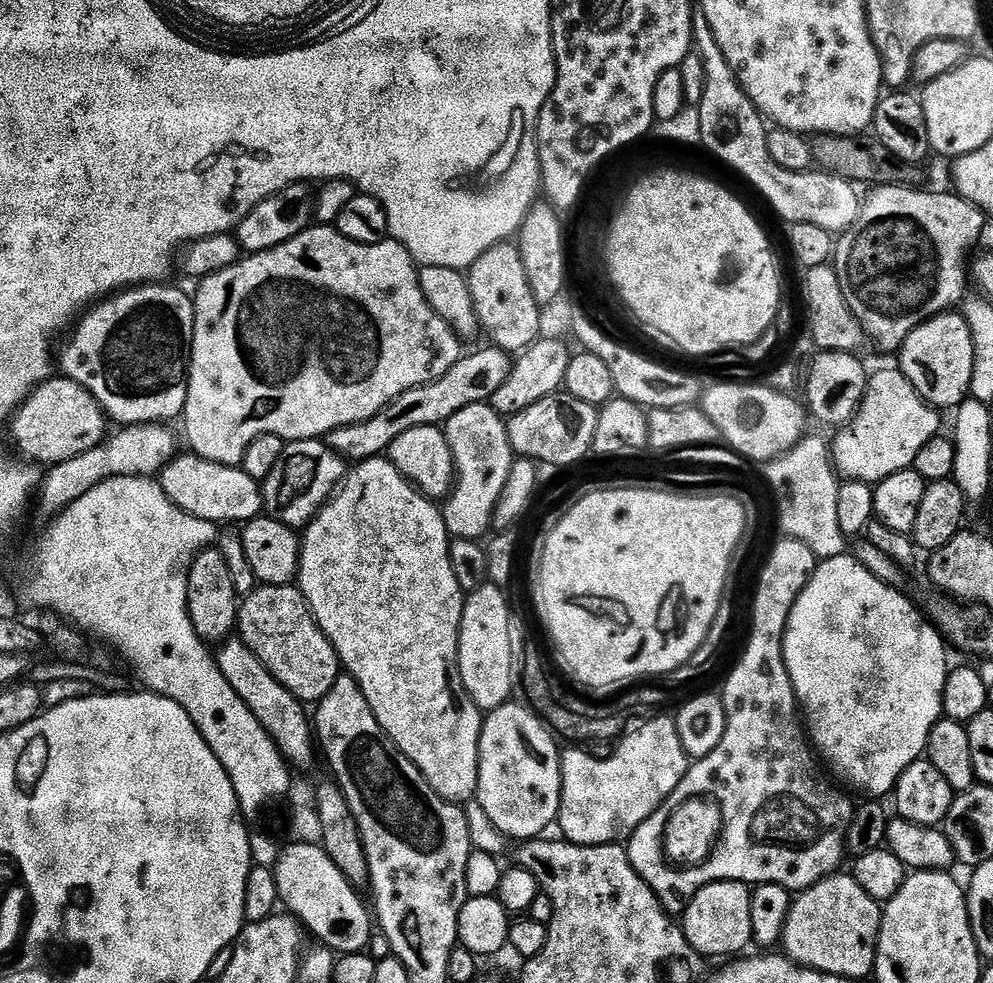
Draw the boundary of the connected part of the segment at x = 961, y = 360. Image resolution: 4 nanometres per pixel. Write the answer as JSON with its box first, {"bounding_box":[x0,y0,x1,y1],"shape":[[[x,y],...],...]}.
{"bounding_box":[898,310,974,410],"shape":[[[944,310],[938,316],[920,320],[916,329],[904,339],[898,356],[900,373],[907,378],[917,395],[933,408],[955,410],[969,399],[974,348],[968,323],[959,311]]]}

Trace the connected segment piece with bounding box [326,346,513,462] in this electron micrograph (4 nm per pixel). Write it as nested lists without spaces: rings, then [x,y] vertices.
[[[487,346],[481,352],[472,352],[461,355],[458,362],[454,362],[454,366],[450,366],[450,370],[446,370],[446,374],[442,374],[442,378],[438,378],[429,384],[418,386],[414,390],[406,390],[398,398],[394,398],[394,402],[390,402],[378,414],[374,414],[374,418],[370,418],[366,422],[358,422],[350,426],[342,426],[338,430],[329,432],[326,437],[326,443],[334,454],[338,454],[345,462],[359,462],[361,460],[373,460],[376,456],[384,456],[388,448],[394,442],[394,438],[398,438],[398,434],[406,434],[406,430],[414,430],[414,426],[430,426],[435,424],[443,426],[448,423],[450,418],[454,418],[454,414],[458,414],[458,410],[462,410],[471,404],[483,404],[491,401],[492,395],[498,390],[498,386],[502,386],[502,382],[506,382],[506,378],[512,369],[513,357],[495,346]]]

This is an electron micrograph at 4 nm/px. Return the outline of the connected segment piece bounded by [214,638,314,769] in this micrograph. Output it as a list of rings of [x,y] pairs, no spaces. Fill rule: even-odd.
[[[229,638],[219,645],[220,653],[216,652],[214,659],[220,672],[230,682],[230,686],[246,702],[246,706],[258,718],[264,731],[272,738],[273,744],[290,761],[291,767],[308,768],[312,764],[312,744],[314,748],[314,728],[310,723],[310,716],[306,713],[305,705],[290,694],[290,690],[275,680],[262,666],[262,662],[239,638]],[[292,759],[292,762],[291,762]]]

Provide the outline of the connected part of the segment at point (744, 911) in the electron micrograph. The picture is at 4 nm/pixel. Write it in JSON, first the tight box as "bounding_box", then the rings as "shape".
{"bounding_box":[682,880,753,958],"shape":[[[719,880],[691,893],[682,913],[682,927],[688,944],[701,957],[732,958],[743,953],[740,951],[753,943],[749,912],[751,901],[749,885],[739,884],[737,880]]]}

